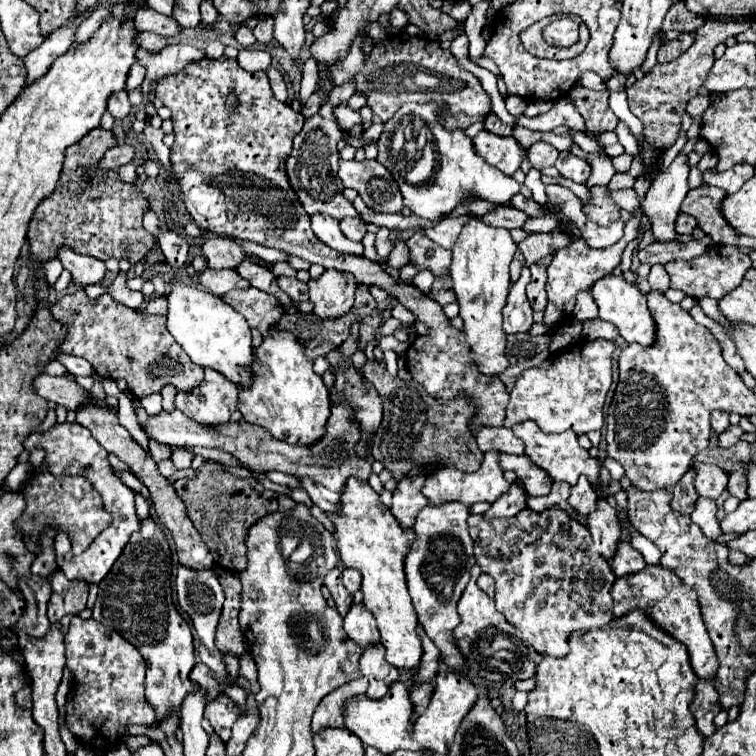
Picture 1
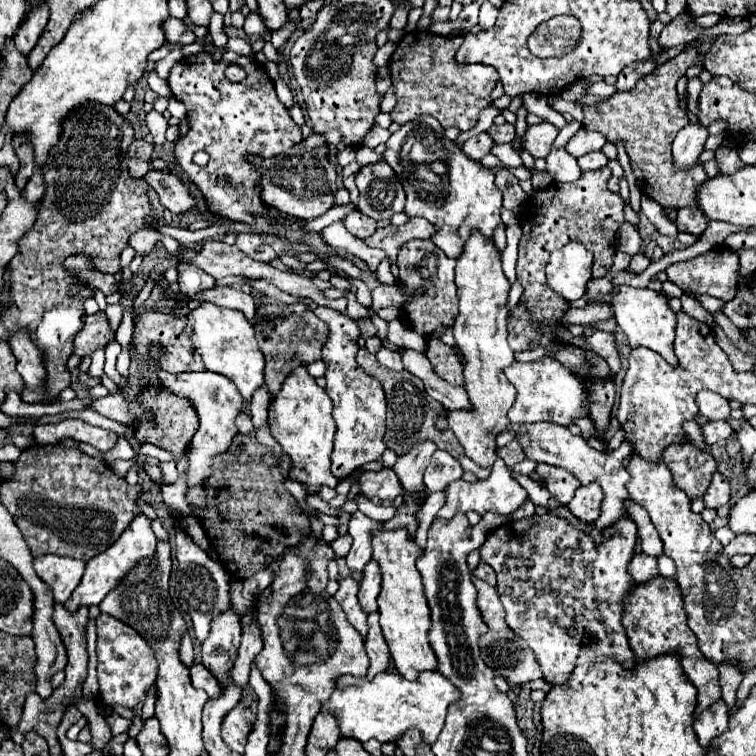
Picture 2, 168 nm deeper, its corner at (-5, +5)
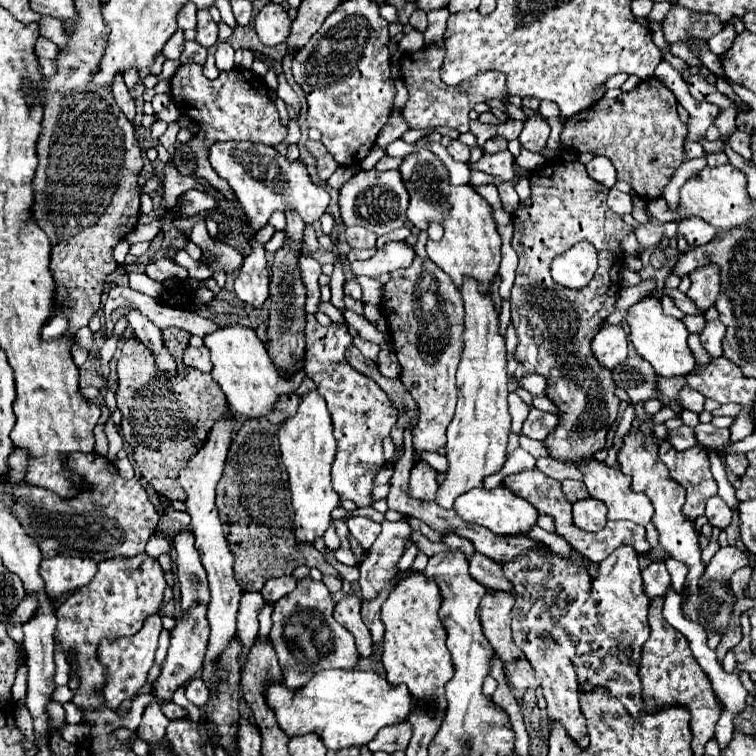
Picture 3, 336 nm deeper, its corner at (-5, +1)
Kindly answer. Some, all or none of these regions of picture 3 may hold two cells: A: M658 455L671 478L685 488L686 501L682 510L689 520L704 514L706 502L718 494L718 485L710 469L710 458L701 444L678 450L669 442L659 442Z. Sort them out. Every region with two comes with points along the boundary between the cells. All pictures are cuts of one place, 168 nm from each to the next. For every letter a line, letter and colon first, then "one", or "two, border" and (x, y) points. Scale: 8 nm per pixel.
A: one

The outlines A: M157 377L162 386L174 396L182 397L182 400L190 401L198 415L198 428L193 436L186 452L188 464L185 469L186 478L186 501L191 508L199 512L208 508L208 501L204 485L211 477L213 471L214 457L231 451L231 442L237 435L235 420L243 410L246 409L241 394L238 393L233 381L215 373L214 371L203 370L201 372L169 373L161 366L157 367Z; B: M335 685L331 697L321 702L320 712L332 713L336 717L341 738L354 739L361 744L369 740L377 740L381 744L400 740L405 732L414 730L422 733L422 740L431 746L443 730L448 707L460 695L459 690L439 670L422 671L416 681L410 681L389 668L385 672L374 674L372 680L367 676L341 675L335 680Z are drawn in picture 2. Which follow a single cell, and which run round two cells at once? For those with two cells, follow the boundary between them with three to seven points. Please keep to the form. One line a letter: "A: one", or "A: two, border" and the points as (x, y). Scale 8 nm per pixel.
A: one
B: one

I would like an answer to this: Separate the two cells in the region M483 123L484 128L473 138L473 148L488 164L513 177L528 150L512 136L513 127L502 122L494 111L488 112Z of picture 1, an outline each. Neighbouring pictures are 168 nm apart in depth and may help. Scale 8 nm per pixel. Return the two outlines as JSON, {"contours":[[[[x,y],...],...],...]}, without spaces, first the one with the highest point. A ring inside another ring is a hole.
{"contours":[[[[489,111],[483,120],[484,128],[492,132],[493,134],[498,134],[498,136],[512,136],[513,127],[506,125],[496,114],[494,111]]],[[[482,128],[473,138],[473,148],[488,164],[496,166],[507,176],[514,176],[528,156],[528,150],[514,136],[498,136]]]]}

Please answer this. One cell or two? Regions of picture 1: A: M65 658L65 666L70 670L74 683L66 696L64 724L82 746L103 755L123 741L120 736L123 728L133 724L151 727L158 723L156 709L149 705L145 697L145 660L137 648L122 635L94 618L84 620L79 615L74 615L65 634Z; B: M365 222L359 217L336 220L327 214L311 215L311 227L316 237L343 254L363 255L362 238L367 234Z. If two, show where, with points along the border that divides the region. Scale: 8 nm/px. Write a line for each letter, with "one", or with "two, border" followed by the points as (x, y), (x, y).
A: one
B: two, border (339, 221), (339, 229), (347, 237), (360, 241)

